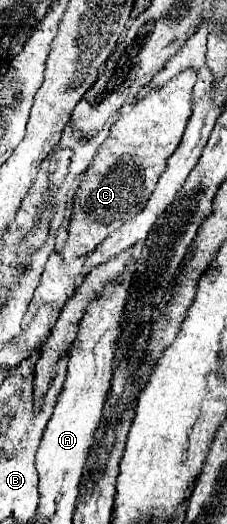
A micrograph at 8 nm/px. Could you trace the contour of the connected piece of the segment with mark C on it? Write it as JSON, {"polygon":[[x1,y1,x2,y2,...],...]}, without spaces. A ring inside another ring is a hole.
{"polygon":[[185,69,163,87,151,89,113,121,107,141,97,149,97,155,73,195,67,239,91,239,93,247,97,247,105,237,141,213,145,197,151,197,167,167,167,159,181,143,185,125,191,117,191,95,197,79,195,69]]}

